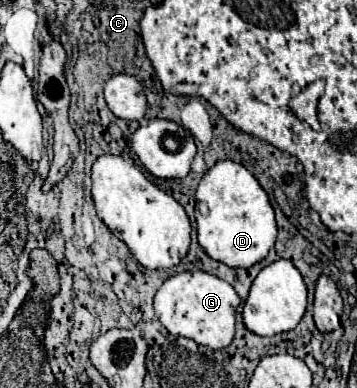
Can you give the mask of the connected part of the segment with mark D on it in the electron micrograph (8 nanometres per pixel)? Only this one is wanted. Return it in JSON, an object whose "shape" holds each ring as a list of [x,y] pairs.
{"shape":[[[231,160],[217,162],[201,178],[195,198],[209,206],[207,216],[197,216],[197,240],[209,258],[229,268],[251,268],[269,254],[277,238],[275,212],[269,196],[245,166]]]}

